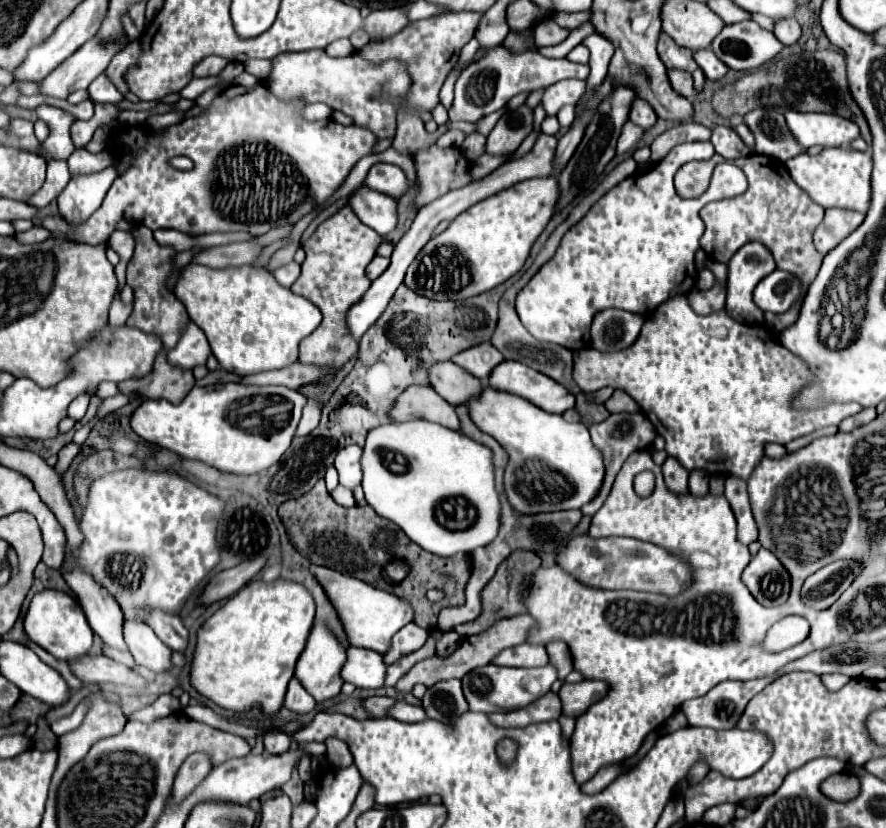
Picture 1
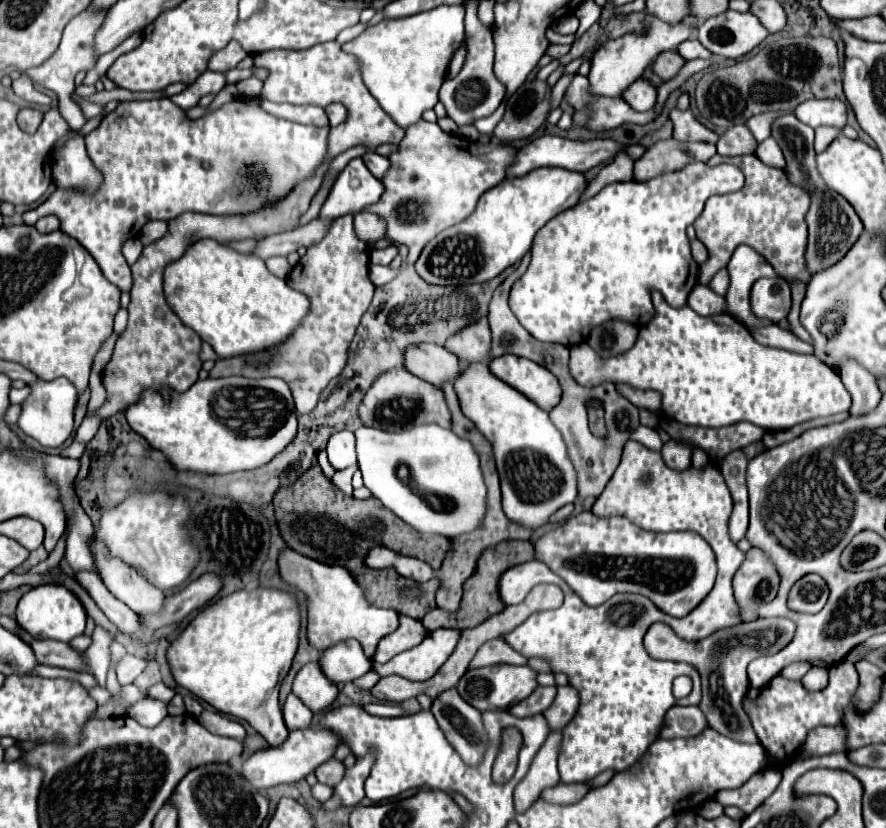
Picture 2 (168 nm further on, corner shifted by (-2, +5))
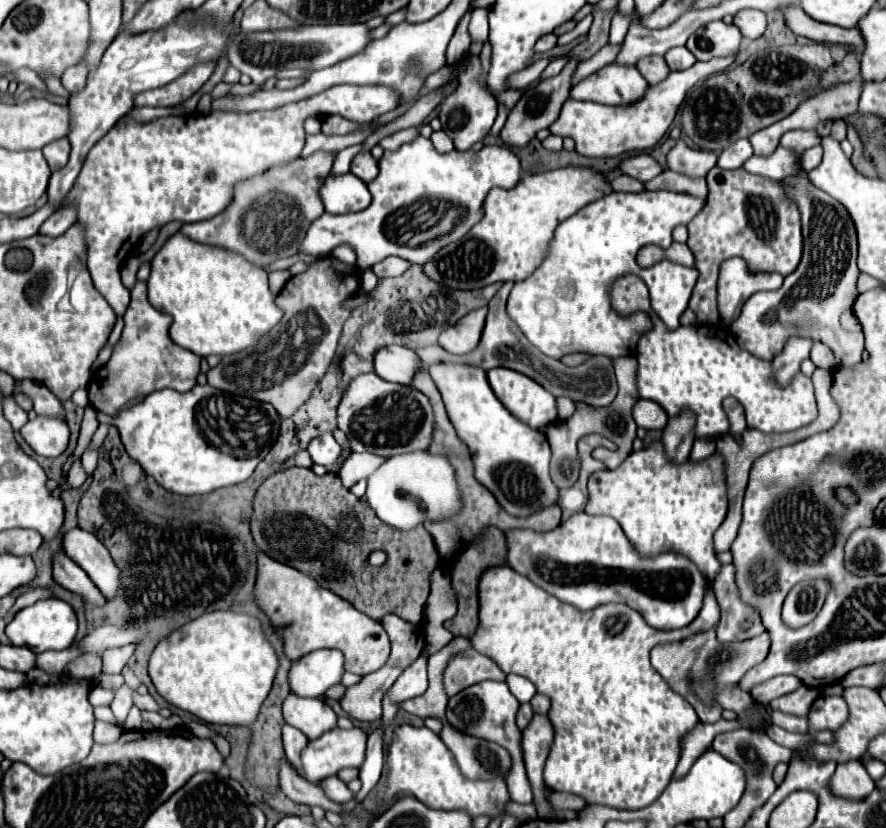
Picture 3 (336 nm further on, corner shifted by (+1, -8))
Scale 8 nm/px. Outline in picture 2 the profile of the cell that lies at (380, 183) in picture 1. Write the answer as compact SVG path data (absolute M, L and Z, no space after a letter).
M368 150L362 158L364 158L364 162L366 162L368 170L370 170L378 180L382 180L382 178L384 178L384 174L390 170L390 160L388 160L386 156L380 156L380 154L376 154L376 152Z

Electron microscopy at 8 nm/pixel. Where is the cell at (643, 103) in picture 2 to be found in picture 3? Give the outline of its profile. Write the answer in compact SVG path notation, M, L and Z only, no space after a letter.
M609 63L597 73L581 79L571 89L569 97L603 105L627 105L641 99L647 85L649 83L635 67L617 67L617 63Z

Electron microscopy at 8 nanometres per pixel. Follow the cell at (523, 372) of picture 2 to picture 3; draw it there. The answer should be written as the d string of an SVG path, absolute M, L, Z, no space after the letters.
M489 369L489 383L505 409L525 425L539 429L557 419L555 397L513 369Z

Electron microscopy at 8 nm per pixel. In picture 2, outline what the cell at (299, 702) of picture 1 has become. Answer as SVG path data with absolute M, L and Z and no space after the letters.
M288 694L284 706L282 706L282 714L284 714L284 722L288 726L288 730L296 730L296 728L308 728L312 722L312 710L308 710L308 706L304 706L304 702L300 702L300 698L296 698L296 694Z

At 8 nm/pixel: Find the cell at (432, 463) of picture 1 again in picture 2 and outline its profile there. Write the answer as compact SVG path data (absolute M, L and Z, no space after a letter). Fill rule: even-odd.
M436 424L404 426L404 430L356 430L358 466L364 486L388 510L422 534L456 538L484 522L488 488L482 478L480 458L472 442ZM408 466L408 478L398 478L398 468Z

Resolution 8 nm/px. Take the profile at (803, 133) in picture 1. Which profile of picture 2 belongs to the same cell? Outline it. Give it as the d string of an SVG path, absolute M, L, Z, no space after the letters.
M806 100L794 108L794 116L810 128L834 126L842 130L846 126L848 110L842 100Z

